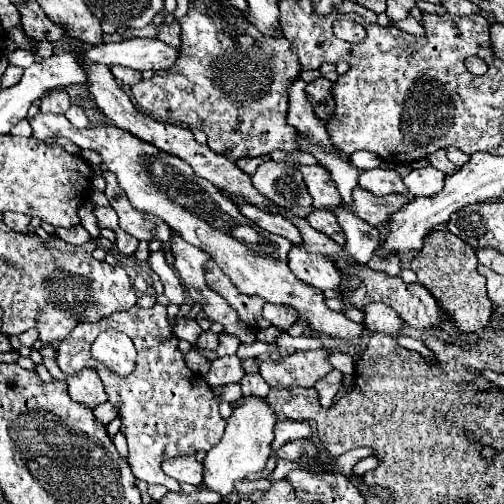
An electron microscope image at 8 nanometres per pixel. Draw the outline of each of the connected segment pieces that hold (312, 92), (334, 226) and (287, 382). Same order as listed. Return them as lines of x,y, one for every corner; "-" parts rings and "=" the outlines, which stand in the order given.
318,77
316,81
312,81
310,85
306,85
306,95
308,101
312,103
316,117
324,123
330,121
330,117
334,115
334,97
332,97
332,81
=
318,209
318,211
310,213
310,215
306,217
306,221
308,221
316,231
320,231
320,233
324,233
324,235
328,235
328,237
332,237
332,235
336,235
336,233
342,233
342,227
338,225
338,219
336,219
336,215
334,215
332,211
=
298,351
284,357
280,363
268,359
260,363
260,375
270,387
314,387
314,383
332,371
328,363
330,351

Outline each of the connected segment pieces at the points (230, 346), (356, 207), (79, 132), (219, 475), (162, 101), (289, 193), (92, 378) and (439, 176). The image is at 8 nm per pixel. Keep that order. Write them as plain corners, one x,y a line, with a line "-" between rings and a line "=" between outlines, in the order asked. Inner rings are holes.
220,333
220,345
218,345
218,355
234,355
240,345
240,339
232,333
=
356,187
352,191
352,205
342,203
338,209
348,209
356,217
366,221
368,225
376,227
376,225
384,223
384,219
388,219
388,215
392,211
398,211
398,207
402,207
406,201
408,201
408,197
400,195
400,193
390,193
390,195
378,197
362,187
=
38,113
32,119
28,119
32,127
32,137
38,141
46,141
50,137
66,137
74,141
80,149
94,149
104,159
102,165
110,169
116,177
124,193
128,195
130,203
146,213
152,213
166,221
180,237
206,253
216,261
216,265
230,277
230,281
248,295
258,295
264,301
270,303
288,303
290,307
298,309
298,315
308,319
310,327
326,333
330,337
338,337
344,341
356,343
362,335
364,325
352,323
350,319
344,319
342,313
330,311
324,303
324,295
316,287
308,287
306,283
300,283
296,275
292,275
288,267
288,251
290,243
288,239
280,239
280,235
272,235
264,229
260,229
256,223
246,219
240,213
240,207
236,207
228,197
220,195
220,191
206,179
198,177
188,163
182,159
168,155
150,143
144,143
142,139
136,139
134,135
128,135
128,131
118,129
116,125
98,125
92,129
76,129
68,121
64,121
64,115
44,115
-
238,225
248,225
256,229
262,237
260,245
248,245
238,239
234,239
232,229
=
242,397
232,403
232,415
226,421
222,441
216,443
204,461
204,483
208,489
220,493
224,499
234,491
234,483
246,477
254,477
266,467
270,457
270,443
274,439
276,413
264,397
=
190,3
188,15
184,19
180,19
180,25
182,25
182,45
180,47
184,47
184,55
180,55
180,63
176,63
176,67
172,67
172,71
158,71
158,73
154,73
152,79
142,79
140,83
132,85
132,93
134,93
140,109
154,119
168,121
168,117
170,117
174,123
182,123
186,127
196,127
196,129
204,131
208,135
208,147
212,147
212,151
220,151
230,161
236,161
242,157
268,155
270,151
276,151
276,149
286,151
286,153
302,151
298,145
300,133
294,127
288,127
288,121
284,119
284,111
288,111
288,97
284,95
284,83
288,83
288,79
292,79
292,75
300,75
300,63
298,63
296,55
292,53
288,39
266,39
266,35
260,35
260,31
256,31
256,27
252,27
250,21
248,21
248,27
244,27
244,31
240,31
240,35
220,35
220,29
218,29
220,15
214,13
214,17
206,17
204,7
200,7
200,3
=
264,161
260,163
258,171
252,175
254,187
274,201
280,207
294,207
294,205
312,205
312,197
306,189
306,183
298,169
290,163
276,163
=
46,359
44,365
48,367
48,371
56,377
56,379
62,379
66,381
68,385
68,395
78,401
78,403
84,403
86,407
96,407
100,403
106,403
106,391
104,391
104,385
98,377
98,371
94,367
86,367
74,375
64,375
54,359
=
422,167
422,169
414,169
410,175
406,175
404,183
412,197
428,197
428,195
436,195
442,191
444,179
446,179
446,175
442,171
438,171
434,167

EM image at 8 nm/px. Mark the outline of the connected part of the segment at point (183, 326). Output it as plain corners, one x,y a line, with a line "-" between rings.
182,305
182,307
180,307
180,311
178,311
178,315
176,315
174,333
176,333
178,339
186,339
186,341
190,341
192,345
196,345
202,329
200,329
200,325
196,323
196,319
188,319
188,317
186,317
186,315
190,313
190,309
192,309
190,305

